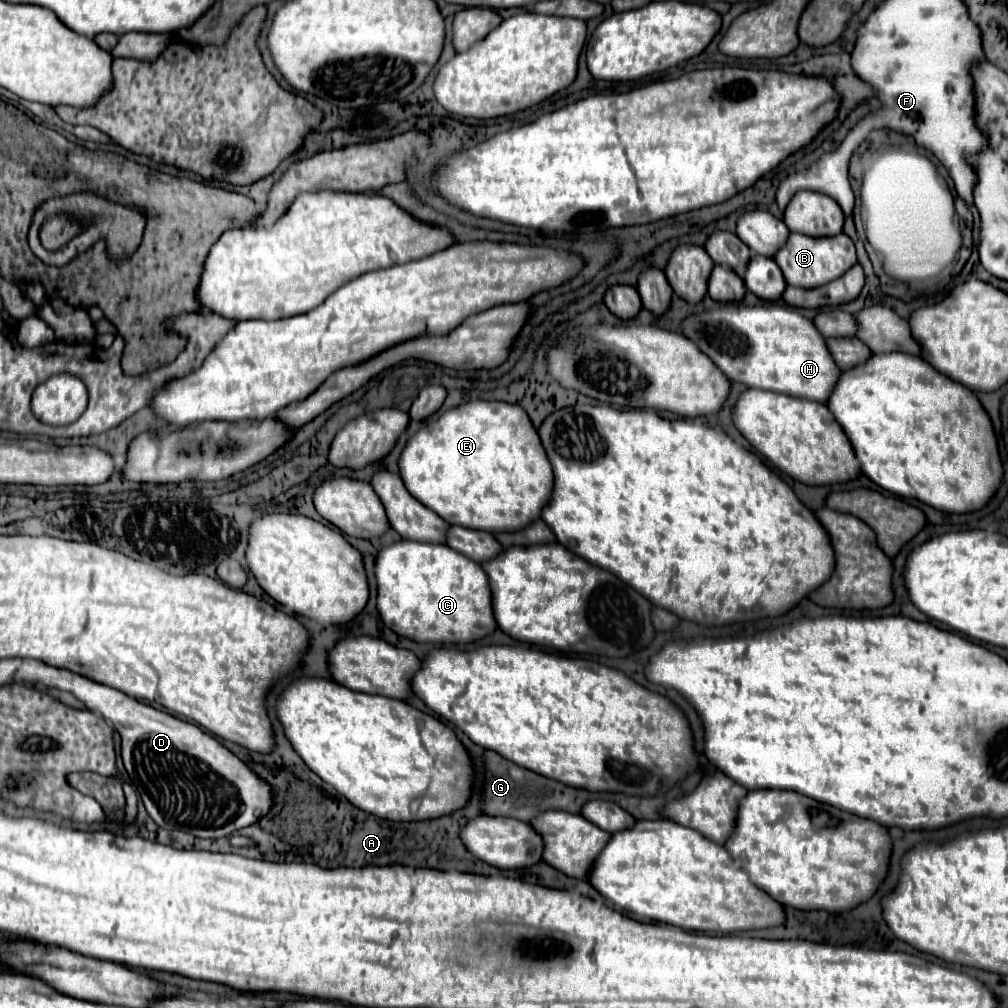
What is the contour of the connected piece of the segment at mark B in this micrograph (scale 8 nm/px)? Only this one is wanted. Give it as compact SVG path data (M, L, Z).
M790 231L786 243L776 251L774 261L780 265L788 285L810 289L810 287L820 287L822 283L828 283L838 275L842 275L846 269L850 269L852 263L856 263L856 249L850 237L844 233L832 237L810 237Z

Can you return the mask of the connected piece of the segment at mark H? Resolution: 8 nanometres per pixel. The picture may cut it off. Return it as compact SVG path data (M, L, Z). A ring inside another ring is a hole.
M726 303L726 311L724 307L710 309L698 315L698 319L682 319L680 327L684 337L706 353L728 379L746 387L772 389L792 397L826 403L840 373L814 323L776 303L762 303L756 307Z

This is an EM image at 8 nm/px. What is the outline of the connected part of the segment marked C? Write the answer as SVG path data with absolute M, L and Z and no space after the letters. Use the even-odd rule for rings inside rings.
M398 541L378 549L374 561L374 575L378 583L376 609L386 627L394 633L422 641L422 643L472 643L490 635L496 629L490 607L490 587L486 573L480 563L466 559L466 555L440 543L420 543L420 541Z

